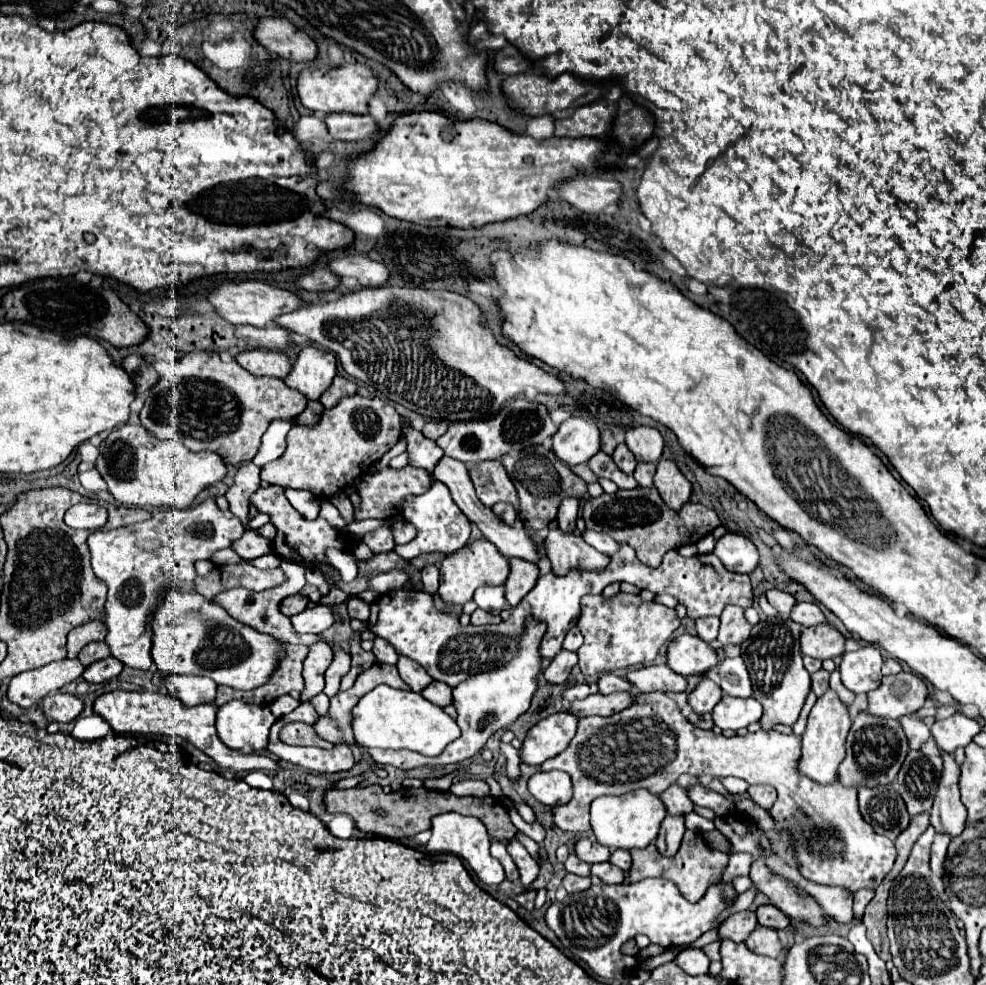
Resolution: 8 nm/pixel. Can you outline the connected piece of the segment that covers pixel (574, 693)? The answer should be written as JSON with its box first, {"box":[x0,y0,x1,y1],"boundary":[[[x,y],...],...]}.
{"box":[562,683,598,703],"boundary":[[[584,683],[584,685],[572,685],[572,687],[568,687],[562,697],[572,703],[572,701],[584,699],[584,697],[588,697],[588,695],[592,695],[592,693],[598,693],[598,685],[596,685],[596,683],[592,683],[592,685]]]}

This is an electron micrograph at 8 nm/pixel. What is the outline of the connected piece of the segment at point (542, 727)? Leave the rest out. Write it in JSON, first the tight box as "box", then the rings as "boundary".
{"box":[520,711,578,765],"boundary":[[[568,711],[554,713],[536,723],[524,739],[524,747],[520,751],[522,761],[528,765],[542,765],[546,759],[556,757],[566,749],[566,745],[570,745],[576,727],[578,717]]]}

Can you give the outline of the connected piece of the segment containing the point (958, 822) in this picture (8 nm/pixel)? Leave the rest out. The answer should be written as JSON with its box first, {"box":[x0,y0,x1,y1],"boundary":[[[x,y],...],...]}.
{"box":[930,751,966,837],"boundary":[[[942,751],[942,759],[944,759],[944,769],[938,781],[938,793],[934,797],[934,805],[930,809],[930,825],[936,831],[944,831],[950,837],[956,837],[964,831],[966,823],[966,807],[962,805],[958,791],[960,767],[954,761],[954,757],[946,751]]]}

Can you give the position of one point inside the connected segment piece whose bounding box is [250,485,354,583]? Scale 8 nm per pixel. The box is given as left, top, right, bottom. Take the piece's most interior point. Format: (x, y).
(297, 539)

